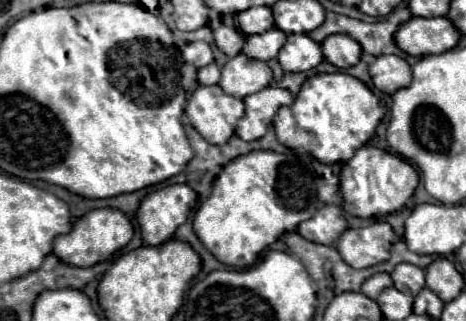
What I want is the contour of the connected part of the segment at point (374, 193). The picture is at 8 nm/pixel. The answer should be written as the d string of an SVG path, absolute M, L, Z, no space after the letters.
M363 146L355 152L355 156L349 162L343 164L341 170L343 210L357 218L387 216L405 206L405 202L413 196L417 184L419 176L409 162L375 146Z

